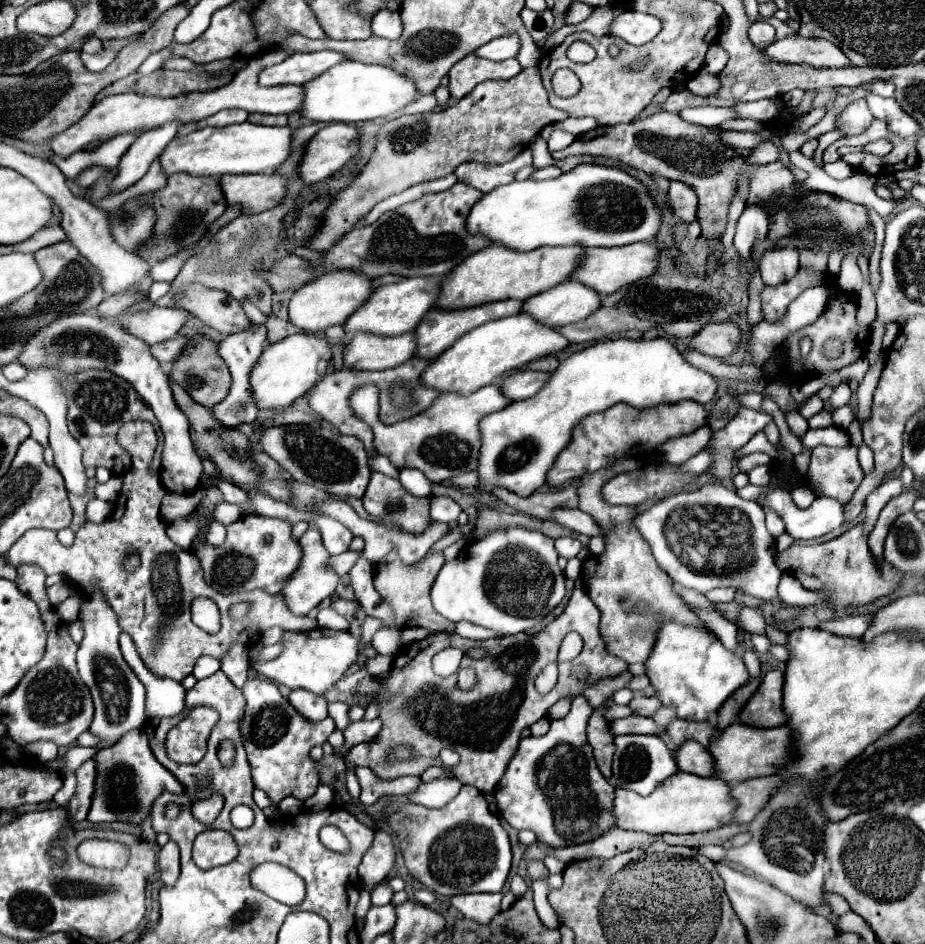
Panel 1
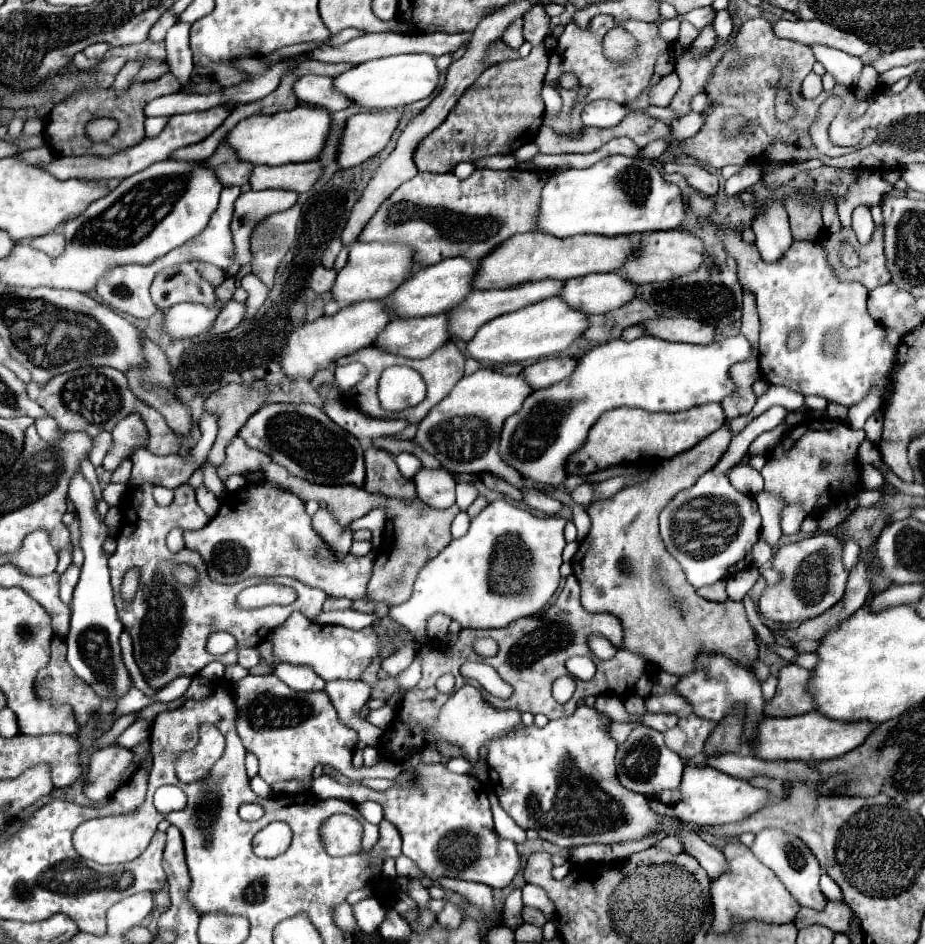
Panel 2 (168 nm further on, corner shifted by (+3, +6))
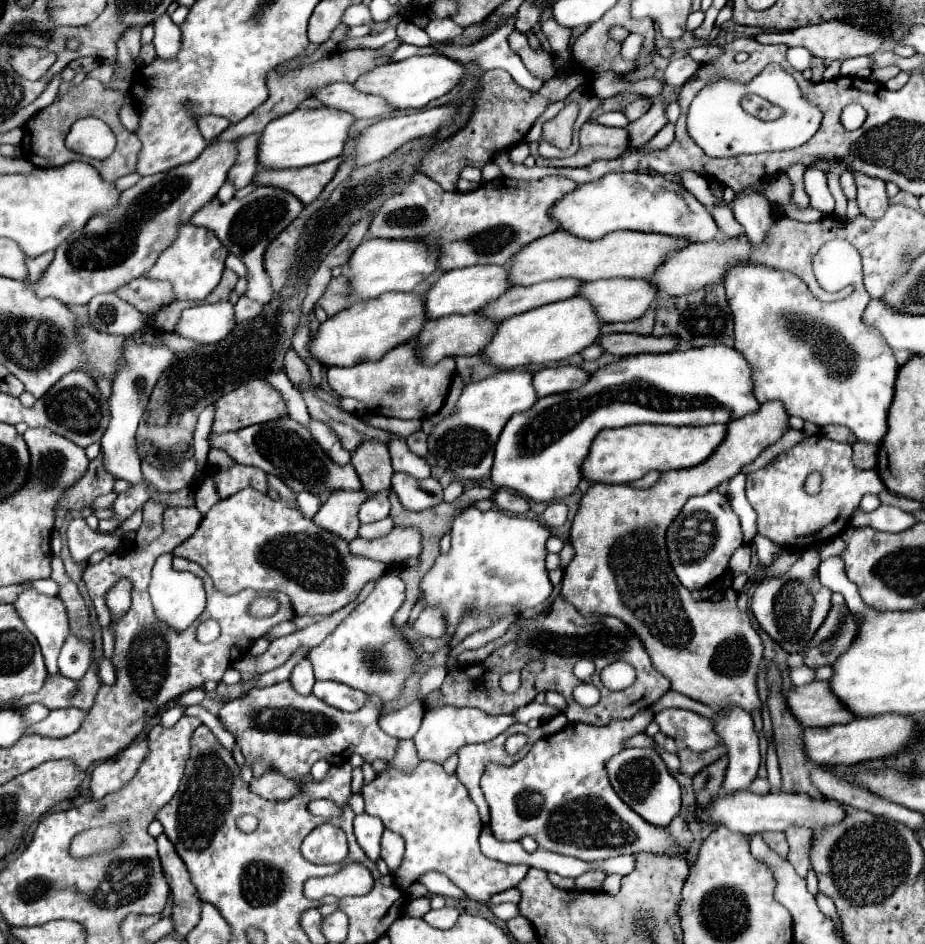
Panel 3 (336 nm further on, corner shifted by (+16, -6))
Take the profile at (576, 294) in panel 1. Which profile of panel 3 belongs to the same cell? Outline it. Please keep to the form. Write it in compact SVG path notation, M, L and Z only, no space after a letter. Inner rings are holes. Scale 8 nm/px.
M608 279L584 283L576 297L588 299L600 321L616 323L644 315L656 297L656 289L646 279Z

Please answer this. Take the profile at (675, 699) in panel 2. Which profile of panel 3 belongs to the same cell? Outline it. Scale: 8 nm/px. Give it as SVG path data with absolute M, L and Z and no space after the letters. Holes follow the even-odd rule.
M664 709L656 713L654 721L658 723L660 731L664 731L664 735L672 737L692 751L708 751L720 743L720 739L716 739L716 733L712 731L712 721L700 717L694 711Z

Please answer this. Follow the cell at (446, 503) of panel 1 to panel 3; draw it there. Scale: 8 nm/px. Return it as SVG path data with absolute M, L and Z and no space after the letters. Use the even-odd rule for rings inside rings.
M396 473L392 479L392 489L398 493L400 503L408 511L424 511L442 501L442 487L434 477L418 481L404 473Z

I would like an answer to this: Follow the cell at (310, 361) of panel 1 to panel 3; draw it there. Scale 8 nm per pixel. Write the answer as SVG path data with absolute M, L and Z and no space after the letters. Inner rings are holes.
M388 293L380 299L356 301L352 307L326 319L308 341L308 353L324 367L352 367L360 361L380 359L384 351L398 347L418 335L428 317L424 315L422 293Z

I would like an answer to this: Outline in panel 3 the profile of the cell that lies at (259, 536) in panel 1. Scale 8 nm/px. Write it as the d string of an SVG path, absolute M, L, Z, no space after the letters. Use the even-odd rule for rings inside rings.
M267 475L267 481L280 493L280 499L272 501L260 491L242 489L236 495L218 501L206 513L196 533L188 541L180 543L172 553L176 557L198 563L212 577L218 591L238 593L248 587L256 591L282 591L292 599L294 611L298 615L332 615L334 611L352 603L368 581L378 579L386 573L388 567L384 563L376 563L372 559L356 559L354 555L350 555L348 543L344 543L344 539L336 539L336 535L320 531L320 527L316 527L312 519L302 517L298 509L290 507L288 501L294 501L296 497L278 477Z

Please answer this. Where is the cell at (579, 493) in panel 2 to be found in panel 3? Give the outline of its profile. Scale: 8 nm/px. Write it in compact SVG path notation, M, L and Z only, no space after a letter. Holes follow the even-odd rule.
M550 503L542 513L548 527L563 526L568 518L568 507L563 503Z

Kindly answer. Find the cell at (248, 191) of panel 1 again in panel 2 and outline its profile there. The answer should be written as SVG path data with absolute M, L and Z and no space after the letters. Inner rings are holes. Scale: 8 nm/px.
M307 161L307 163L287 163L279 167L265 167L257 165L249 179L253 191L261 189L289 189L295 193L309 191L323 175L321 161Z

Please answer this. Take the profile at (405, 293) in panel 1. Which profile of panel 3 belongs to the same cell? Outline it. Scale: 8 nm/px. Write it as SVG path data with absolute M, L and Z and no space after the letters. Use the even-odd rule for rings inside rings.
M466 267L446 271L426 293L424 293L424 311L428 319L440 319L444 315L466 315L474 313L484 303L498 299L508 291L508 271L506 267Z

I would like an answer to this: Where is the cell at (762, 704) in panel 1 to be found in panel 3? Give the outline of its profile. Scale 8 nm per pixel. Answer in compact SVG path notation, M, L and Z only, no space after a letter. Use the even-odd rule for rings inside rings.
M812 681L784 691L788 711L802 727L828 727L852 721L852 715L840 707L840 701L828 691L828 681Z

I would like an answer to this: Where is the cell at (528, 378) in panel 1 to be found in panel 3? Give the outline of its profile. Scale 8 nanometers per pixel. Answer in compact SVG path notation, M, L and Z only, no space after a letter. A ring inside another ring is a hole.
M560 365L560 367L546 367L532 377L532 385L538 397L564 393L576 387L582 387L588 377L588 373L574 367L574 365Z

